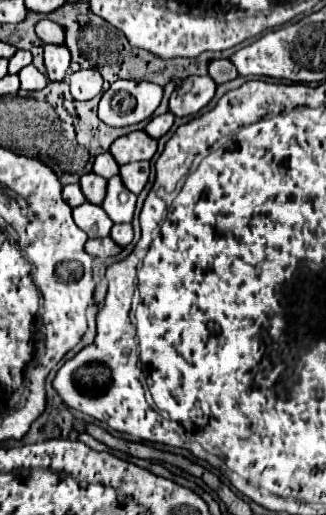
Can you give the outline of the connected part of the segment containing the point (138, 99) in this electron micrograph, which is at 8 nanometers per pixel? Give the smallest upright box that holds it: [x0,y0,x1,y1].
[98,80,162,126]

